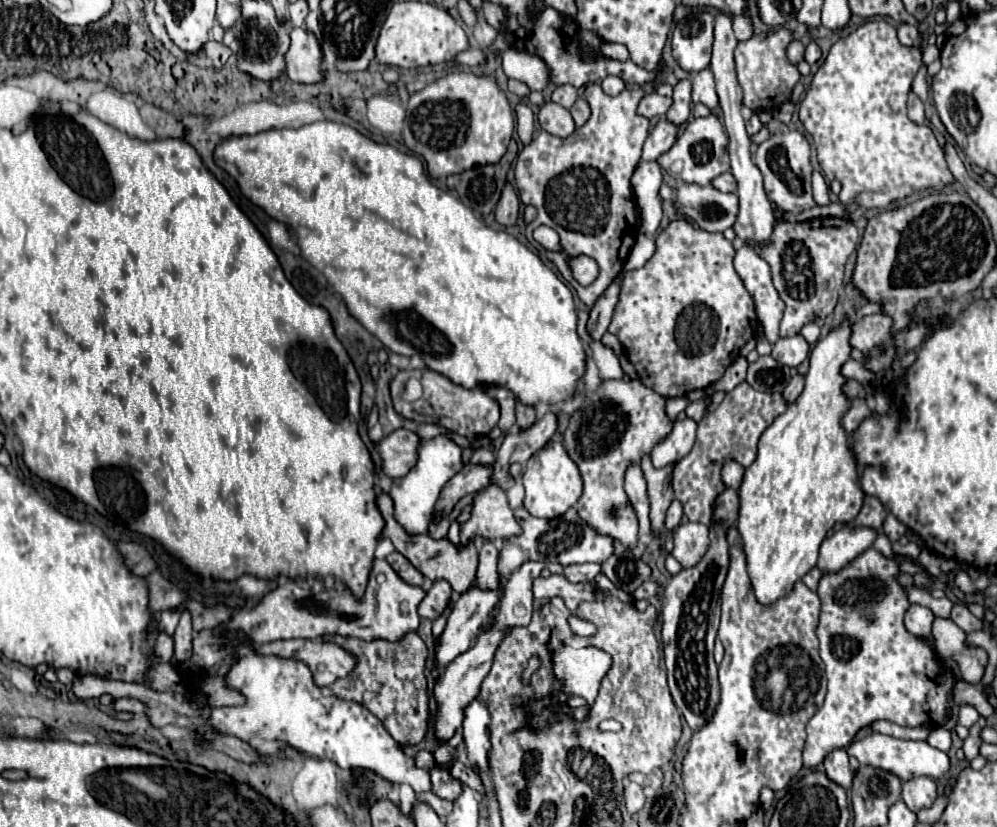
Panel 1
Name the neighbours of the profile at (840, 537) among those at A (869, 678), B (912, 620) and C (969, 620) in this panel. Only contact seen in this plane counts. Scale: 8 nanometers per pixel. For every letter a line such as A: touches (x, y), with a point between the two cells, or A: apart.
A: touches (850, 562)
B: apart
C: apart

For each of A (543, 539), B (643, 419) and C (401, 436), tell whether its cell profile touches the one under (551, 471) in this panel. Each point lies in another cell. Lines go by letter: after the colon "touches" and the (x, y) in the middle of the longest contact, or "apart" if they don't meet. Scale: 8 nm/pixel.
A: touches (543, 517)
B: touches (577, 468)
C: apart

